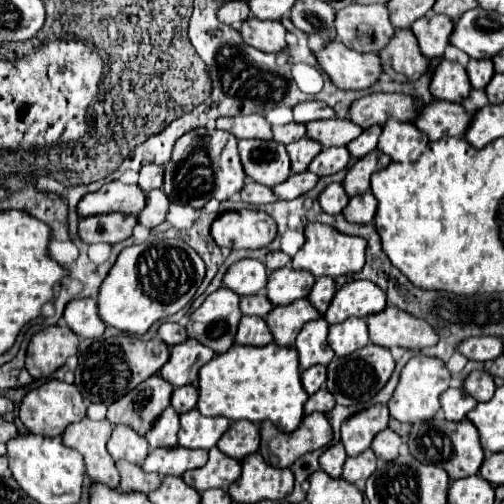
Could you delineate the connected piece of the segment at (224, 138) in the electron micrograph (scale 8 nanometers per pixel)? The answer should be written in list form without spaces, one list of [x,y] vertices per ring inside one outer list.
[[[202,128],[190,130],[190,134],[182,134],[178,142],[174,142],[172,158],[164,166],[164,194],[174,204],[184,204],[190,208],[202,208],[210,198],[228,200],[244,186],[244,170],[240,164],[236,138],[230,132],[218,128]]]

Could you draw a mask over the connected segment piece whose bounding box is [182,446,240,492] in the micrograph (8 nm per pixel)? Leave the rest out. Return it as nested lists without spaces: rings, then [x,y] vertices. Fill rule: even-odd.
[[[216,446],[210,450],[210,458],[202,468],[188,470],[182,478],[188,486],[204,492],[208,488],[222,488],[226,490],[236,478],[240,476],[240,462],[222,454]]]

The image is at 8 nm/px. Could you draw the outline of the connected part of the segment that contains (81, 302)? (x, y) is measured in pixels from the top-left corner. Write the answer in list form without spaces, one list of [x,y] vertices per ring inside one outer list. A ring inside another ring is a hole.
[[[74,298],[64,310],[66,324],[84,338],[98,338],[104,332],[104,322],[98,318],[96,302],[92,298]]]

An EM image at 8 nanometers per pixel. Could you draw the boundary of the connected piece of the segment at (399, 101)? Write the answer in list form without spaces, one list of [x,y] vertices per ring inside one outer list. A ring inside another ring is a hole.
[[[366,94],[352,102],[348,110],[348,120],[368,128],[374,124],[384,124],[388,118],[398,118],[400,122],[410,122],[420,104],[414,104],[408,94]]]

